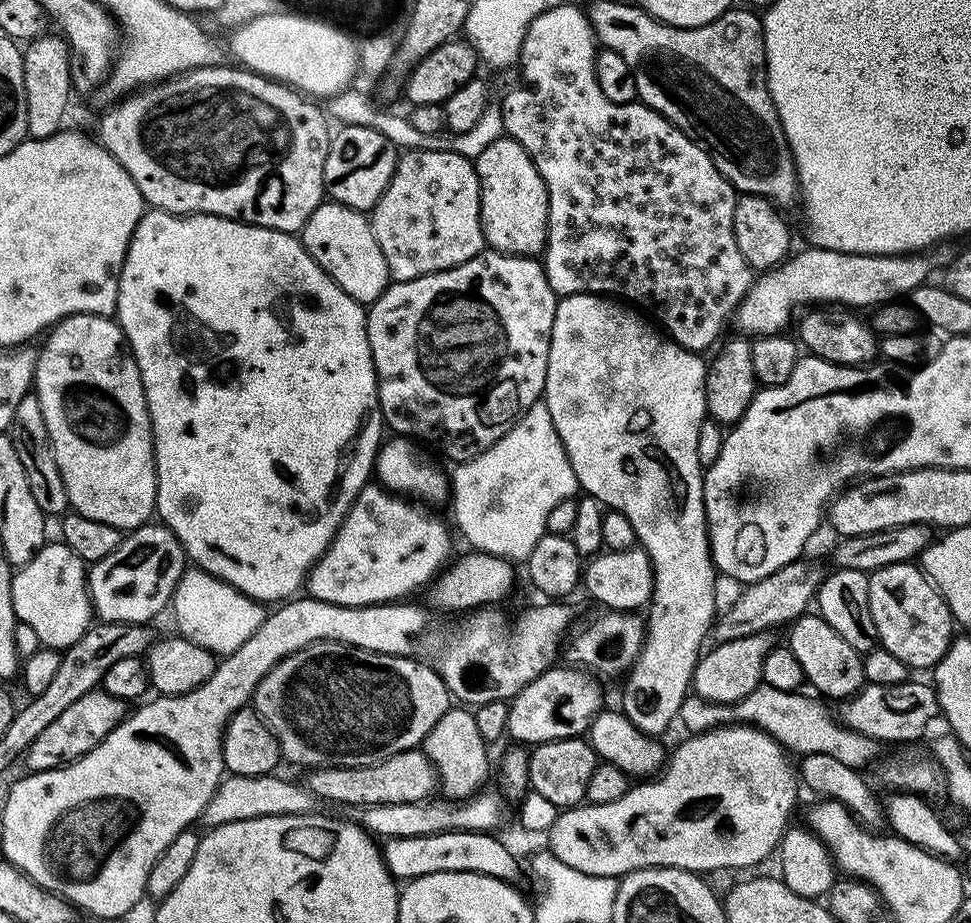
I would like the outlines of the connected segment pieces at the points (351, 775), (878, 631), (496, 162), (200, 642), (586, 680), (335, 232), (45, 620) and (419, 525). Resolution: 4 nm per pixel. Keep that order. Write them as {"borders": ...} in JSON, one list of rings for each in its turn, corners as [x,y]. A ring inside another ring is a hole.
{"borders":[[[[408,748],[384,760],[375,762],[361,762],[355,766],[316,766],[306,779],[306,787],[317,801],[329,800],[332,804],[356,804],[367,806],[370,804],[419,804],[427,801],[428,796],[438,788],[436,768],[428,760],[428,755],[423,750]]],[[[915,563],[888,564],[871,573],[868,577],[868,609],[872,615],[874,636],[879,647],[890,650],[894,658],[902,658],[909,669],[935,669],[938,661],[952,645],[952,611],[931,580]]],[[[501,138],[490,142],[474,163],[480,179],[480,221],[485,245],[509,256],[539,257],[548,243],[548,195],[542,174],[538,174],[528,151],[516,140]]],[[[192,566],[182,574],[177,584],[170,612],[176,615],[179,635],[210,653],[226,657],[238,650],[238,646],[242,646],[242,642],[246,642],[246,638],[250,638],[250,634],[254,634],[258,626],[262,626],[266,608],[261,601],[250,599],[234,586]]],[[[553,666],[547,672],[542,673],[534,682],[530,682],[517,696],[513,696],[508,706],[508,731],[513,741],[523,742],[528,746],[545,744],[551,740],[561,740],[571,736],[583,737],[592,727],[592,719],[601,711],[599,679],[593,678],[589,673],[575,666]]],[[[322,203],[304,223],[302,243],[328,277],[360,304],[372,305],[387,290],[390,277],[386,258],[382,258],[382,246],[378,246],[372,221],[365,213],[348,208],[344,204]]],[[[45,542],[38,550],[38,554],[34,554],[34,558],[30,558],[30,562],[19,565],[13,571],[12,601],[17,621],[32,627],[34,634],[38,634],[43,647],[63,650],[74,646],[74,642],[78,642],[78,638],[82,638],[82,634],[86,634],[86,630],[92,627],[94,611],[91,594],[88,590],[89,569],[86,567],[86,561],[78,554],[74,554],[74,550],[70,550],[67,543],[55,543]]],[[[369,482],[356,496],[346,518],[340,524],[331,546],[312,568],[306,581],[311,599],[327,604],[361,608],[367,604],[390,604],[403,601],[411,592],[427,589],[438,573],[453,559],[452,536],[448,528],[435,516],[435,511],[393,494],[379,482]]]]}

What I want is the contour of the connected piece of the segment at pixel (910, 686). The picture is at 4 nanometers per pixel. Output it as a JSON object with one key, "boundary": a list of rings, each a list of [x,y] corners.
{"boundary":[[[909,679],[894,686],[865,683],[859,692],[839,705],[838,719],[845,728],[884,744],[908,744],[920,740],[935,716],[941,715],[940,700],[933,686],[918,686]]]}

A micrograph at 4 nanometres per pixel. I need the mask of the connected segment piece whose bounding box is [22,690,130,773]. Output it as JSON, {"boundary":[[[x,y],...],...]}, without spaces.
{"boundary":[[[97,690],[82,694],[78,702],[62,710],[62,714],[58,714],[58,718],[54,718],[54,722],[50,722],[50,726],[46,726],[46,730],[42,730],[38,738],[34,738],[34,742],[22,757],[22,764],[28,767],[25,769],[29,773],[33,773],[45,772],[61,767],[65,762],[78,760],[90,750],[94,750],[94,746],[101,744],[106,734],[113,732],[129,711],[129,705],[125,700],[114,698],[114,694],[109,692]]]}

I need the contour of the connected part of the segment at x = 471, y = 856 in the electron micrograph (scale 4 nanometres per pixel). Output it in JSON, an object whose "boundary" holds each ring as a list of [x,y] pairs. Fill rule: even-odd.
{"boundary":[[[435,832],[429,836],[401,836],[389,839],[383,845],[384,861],[388,863],[388,871],[397,881],[407,882],[425,876],[426,874],[438,874],[439,872],[481,872],[483,876],[493,876],[499,880],[515,881],[515,876],[520,872],[520,864],[508,853],[508,848],[500,840],[495,840],[495,835],[487,832]]]}

